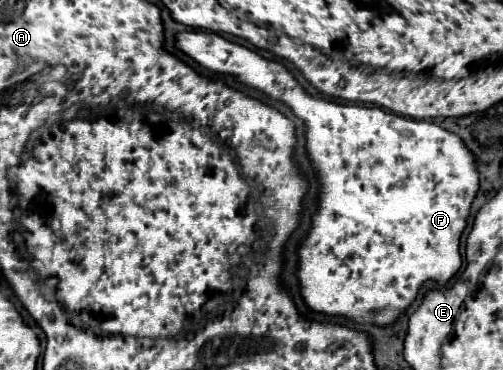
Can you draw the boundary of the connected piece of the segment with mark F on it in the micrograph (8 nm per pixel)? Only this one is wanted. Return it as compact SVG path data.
M188 30L177 34L177 46L179 50L183 50L187 56L191 56L195 62L199 62L203 68L207 70L213 70L213 72L221 72L221 74L233 74L237 80L245 82L247 86L251 88L257 88L261 92L265 92L269 98L273 100L281 100L285 102L287 106L291 106L291 110L301 118L305 120L305 126L307 126L307 152L309 152L309 158L319 174L319 180L323 184L321 188L321 206L319 206L319 212L317 216L313 218L313 228L309 232L309 236L303 240L301 248L299 248L299 282L301 282L301 296L305 300L305 304L311 308L311 310L317 310L317 312L327 312L327 314L341 314L341 316L349 316L357 322L373 322L373 324L379 324L379 326L387 326L387 324L393 324L397 320L397 316L413 302L413 298L417 296L417 290L423 282L427 280L435 280L435 282L441 282L445 284L447 280L451 280L457 270L461 268L461 254L459 254L459 236L465 228L465 220L467 220L467 214L469 214L469 208L471 208L471 202L479 190L479 174L475 170L475 158L473 154L465 148L465 144L451 132L439 128L437 124L429 124L429 122L419 122L419 120L411 120L411 118L403 118L403 116L397 116L397 114L391 114L391 112L385 112L381 108L367 108L367 106L347 106L347 104L337 104L337 102L331 102L331 100L325 100L325 98L317 98L317 96L311 96L305 92L305 88L295 80L295 76L279 62L275 60L267 60L267 58L261 58L257 52L237 44L237 42L229 42L227 38L223 38L221 34L217 32L210 32L205 30Z

